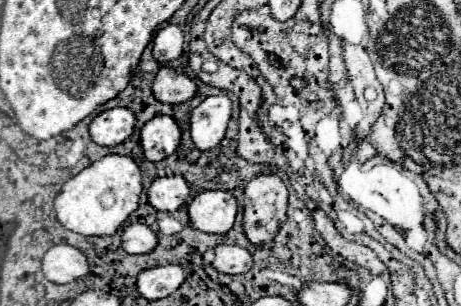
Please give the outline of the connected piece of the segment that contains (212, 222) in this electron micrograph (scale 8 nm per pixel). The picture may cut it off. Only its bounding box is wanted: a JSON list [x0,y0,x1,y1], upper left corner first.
[187,190,237,234]

